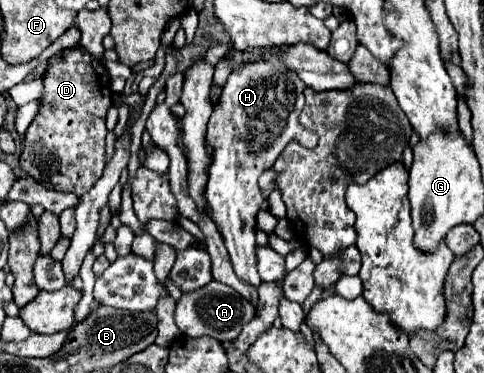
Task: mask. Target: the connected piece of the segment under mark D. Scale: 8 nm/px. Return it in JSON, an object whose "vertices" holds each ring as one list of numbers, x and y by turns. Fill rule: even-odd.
{"vertices":[[81,46,63,50,61,60,45,70,39,102,41,108,25,132,21,168,49,190,83,196,105,168,105,116,113,106,111,78,105,64]]}

